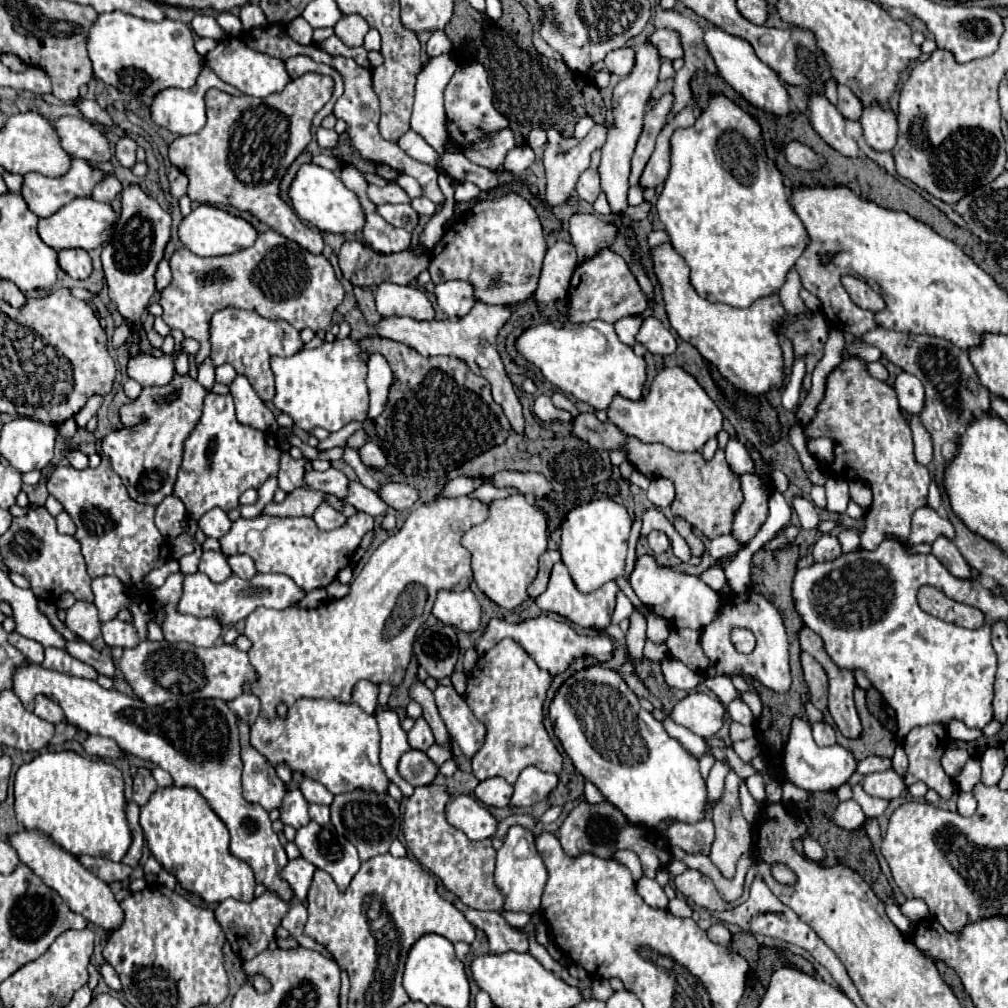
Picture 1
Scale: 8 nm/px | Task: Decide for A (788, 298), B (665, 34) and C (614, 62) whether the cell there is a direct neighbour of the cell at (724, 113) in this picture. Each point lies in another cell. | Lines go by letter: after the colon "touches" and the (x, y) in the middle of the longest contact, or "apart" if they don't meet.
A: touches (786, 279)
B: apart
C: apart

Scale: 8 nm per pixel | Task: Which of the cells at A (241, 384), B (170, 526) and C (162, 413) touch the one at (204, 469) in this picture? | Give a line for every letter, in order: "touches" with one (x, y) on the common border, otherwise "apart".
A: touches (246, 423)
B: touches (182, 503)
C: touches (201, 413)

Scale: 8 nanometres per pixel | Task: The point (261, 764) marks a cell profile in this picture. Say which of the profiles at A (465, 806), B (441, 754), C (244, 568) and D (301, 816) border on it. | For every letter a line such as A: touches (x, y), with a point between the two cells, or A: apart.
A: apart
B: apart
C: apart
D: touches (282, 799)

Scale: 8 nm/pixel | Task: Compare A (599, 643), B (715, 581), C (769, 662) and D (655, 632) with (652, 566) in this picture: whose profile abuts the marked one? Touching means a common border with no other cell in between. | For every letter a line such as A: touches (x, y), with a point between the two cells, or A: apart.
A: apart
B: touches (707, 585)
C: touches (716, 618)
D: touches (662, 617)

